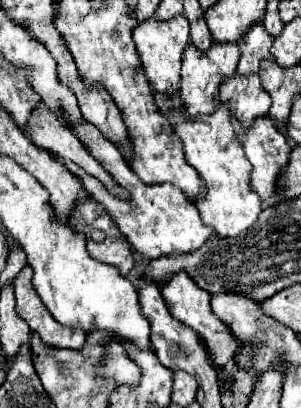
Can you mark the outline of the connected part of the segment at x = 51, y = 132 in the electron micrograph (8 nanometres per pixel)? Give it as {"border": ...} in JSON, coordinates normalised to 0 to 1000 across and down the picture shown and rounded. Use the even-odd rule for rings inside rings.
{"border":[[[143,248],[123,252],[123,262],[110,267],[110,277],[96,282],[90,306],[70,311],[70,321],[83,326],[83,336],[96,336],[103,350],[116,350],[123,360],[163,370],[169,380],[189,380],[189,385],[203,385],[203,390],[229,390],[229,395],[256,400],[269,414],[282,414],[282,424],[296,424],[302,434],[329,439],[329,444],[355,458],[355,468],[362,468],[369,478],[389,478],[389,483],[429,493],[429,473],[422,473],[422,463],[409,463],[402,453],[389,453],[389,444],[382,444],[382,439],[375,439],[336,404],[322,404],[322,395],[309,395],[309,385],[289,375],[289,365],[276,360],[276,350],[269,350],[269,346],[262,346],[262,341],[256,341],[216,306],[203,306],[203,297],[189,292],[189,282],[183,282],[169,267],[156,267],[156,257],[150,257]]]}

